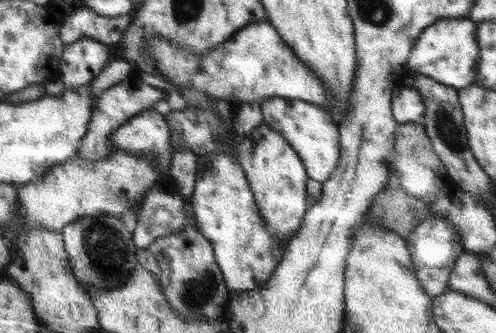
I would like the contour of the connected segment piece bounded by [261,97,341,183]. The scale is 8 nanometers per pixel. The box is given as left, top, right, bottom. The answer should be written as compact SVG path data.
M272 97L262 101L263 122L280 133L304 163L308 178L326 182L338 166L340 160L339 127L332 116L319 105L299 98Z

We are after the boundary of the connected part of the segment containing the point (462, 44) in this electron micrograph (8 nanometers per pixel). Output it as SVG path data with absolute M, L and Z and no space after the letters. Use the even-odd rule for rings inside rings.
M464 17L444 18L434 22L420 33L406 67L457 90L470 86L476 80L480 65L476 28L477 22Z

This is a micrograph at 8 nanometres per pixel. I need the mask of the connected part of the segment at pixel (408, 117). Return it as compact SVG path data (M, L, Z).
M400 86L392 93L391 110L400 125L419 122L424 116L424 100L418 90Z

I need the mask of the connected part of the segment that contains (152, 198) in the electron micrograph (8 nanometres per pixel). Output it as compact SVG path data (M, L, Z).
M161 187L152 188L144 196L142 212L131 226L136 248L146 248L157 238L182 231L186 224L186 212L182 196L173 196Z

